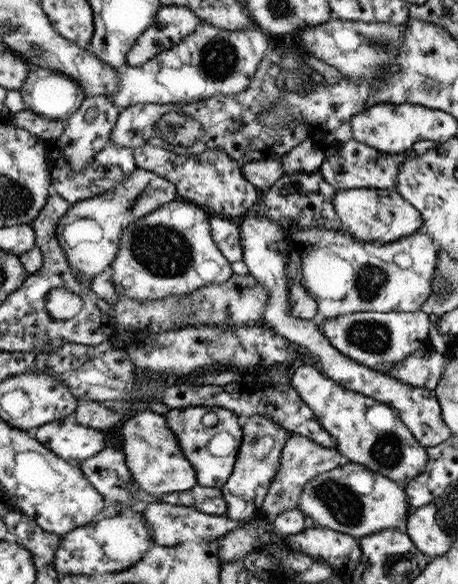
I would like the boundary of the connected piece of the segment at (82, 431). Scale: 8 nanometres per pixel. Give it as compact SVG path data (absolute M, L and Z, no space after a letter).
M73 415L44 423L30 433L43 447L70 463L95 457L105 447L101 430L77 424Z

